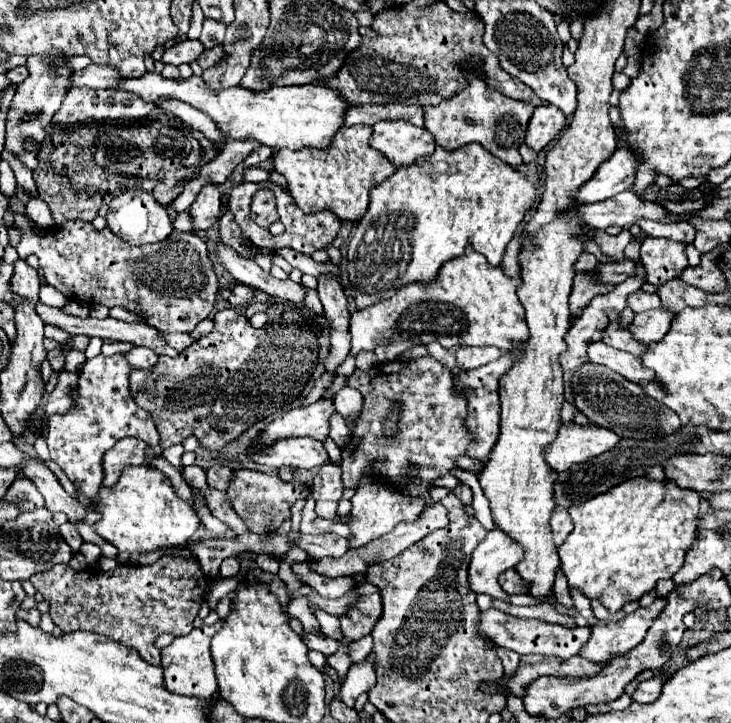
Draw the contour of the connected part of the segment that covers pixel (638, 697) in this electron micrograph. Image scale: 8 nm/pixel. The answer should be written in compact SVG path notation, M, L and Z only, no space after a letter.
M658 675L652 677L652 679L648 679L648 681L642 681L642 683L638 685L638 689L634 691L632 701L636 701L636 703L654 703L654 701L660 697L662 683L664 683L664 681L662 681Z

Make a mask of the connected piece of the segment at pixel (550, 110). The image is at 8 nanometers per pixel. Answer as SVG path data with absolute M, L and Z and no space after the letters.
M542 105L534 109L534 115L528 123L526 145L534 151L542 151L556 135L566 127L566 117L554 105Z

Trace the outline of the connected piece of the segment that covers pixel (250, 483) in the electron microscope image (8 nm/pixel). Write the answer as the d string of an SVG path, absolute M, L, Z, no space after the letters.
M238 469L234 471L234 479L228 487L228 499L234 507L234 511L244 519L248 529L258 535L274 533L286 519L292 517L290 507L298 499L308 499L310 487L300 481L282 481L276 477L276 473L262 473L262 471L250 471L250 469Z

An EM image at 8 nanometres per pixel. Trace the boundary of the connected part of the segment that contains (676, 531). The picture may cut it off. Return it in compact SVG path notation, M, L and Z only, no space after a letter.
M634 477L578 507L570 507L574 531L558 549L568 585L580 589L588 599L600 599L600 603L612 613L620 611L624 603L638 601L644 593L654 591L660 579L672 579L682 567L684 557L696 539L700 501L702 499L696 491L680 489L676 483Z

